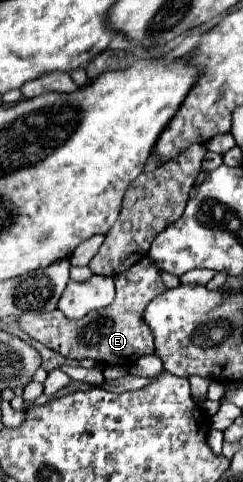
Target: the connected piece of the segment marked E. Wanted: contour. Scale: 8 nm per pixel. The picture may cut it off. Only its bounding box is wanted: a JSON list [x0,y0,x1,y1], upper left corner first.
[19,257,167,367]

